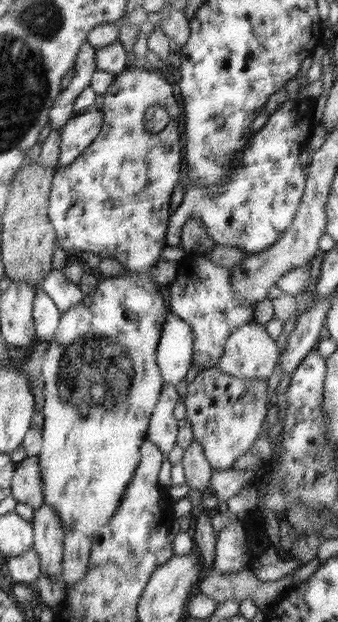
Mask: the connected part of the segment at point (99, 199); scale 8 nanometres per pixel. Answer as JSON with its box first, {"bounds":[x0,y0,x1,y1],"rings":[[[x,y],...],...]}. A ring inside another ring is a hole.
{"bounds":[37,68,184,538],"rings":[[[132,68],[124,70],[122,73],[115,74],[112,85],[104,94],[104,102],[102,103],[101,112],[103,113],[103,126],[100,134],[83,153],[83,156],[74,161],[68,167],[60,166],[56,173],[54,173],[54,201],[50,201],[50,221],[54,221],[54,229],[58,229],[58,247],[64,249],[68,255],[80,255],[81,251],[86,253],[93,253],[102,257],[110,257],[116,259],[126,272],[124,276],[102,278],[98,283],[97,288],[90,295],[83,297],[83,300],[78,305],[71,307],[65,311],[60,318],[60,327],[54,334],[54,337],[49,341],[49,346],[45,349],[44,357],[42,358],[41,377],[44,380],[44,400],[45,405],[43,409],[44,424],[42,429],[42,447],[40,453],[37,455],[40,458],[41,476],[44,481],[44,496],[45,503],[49,503],[61,519],[62,529],[71,531],[77,529],[79,533],[86,537],[93,538],[101,531],[103,527],[111,519],[113,519],[115,511],[118,511],[120,502],[125,497],[125,491],[136,471],[136,466],[140,463],[141,453],[140,446],[145,438],[148,437],[149,421],[152,419],[154,408],[157,407],[157,401],[161,399],[162,388],[165,387],[165,382],[162,381],[161,370],[158,369],[157,364],[157,348],[160,347],[160,333],[162,331],[162,324],[166,319],[166,315],[171,312],[169,305],[164,301],[164,297],[158,293],[156,282],[152,280],[150,271],[157,265],[160,259],[160,251],[166,247],[168,241],[166,233],[166,225],[168,223],[168,211],[170,211],[170,197],[174,193],[174,187],[180,181],[182,175],[182,147],[184,147],[184,139],[182,139],[182,131],[180,131],[180,123],[182,121],[182,108],[178,105],[178,101],[174,99],[174,92],[172,85],[164,79],[164,75],[158,75],[158,70],[144,71],[143,68]],[[152,105],[161,105],[164,109],[170,112],[170,123],[161,133],[149,133],[146,127],[145,116],[148,109]]]}

